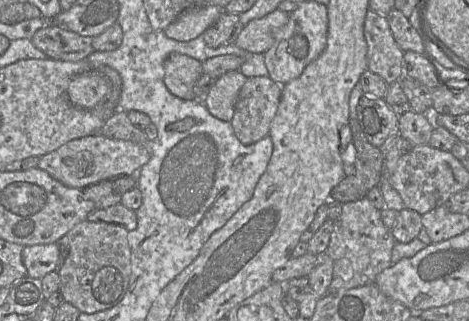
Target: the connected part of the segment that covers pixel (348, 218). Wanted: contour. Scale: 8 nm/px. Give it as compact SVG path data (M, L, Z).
M366 197L342 205L340 216L333 221L333 231L326 253L333 260L332 281L327 294L374 284L376 277L392 265L391 256L396 240L376 209Z

